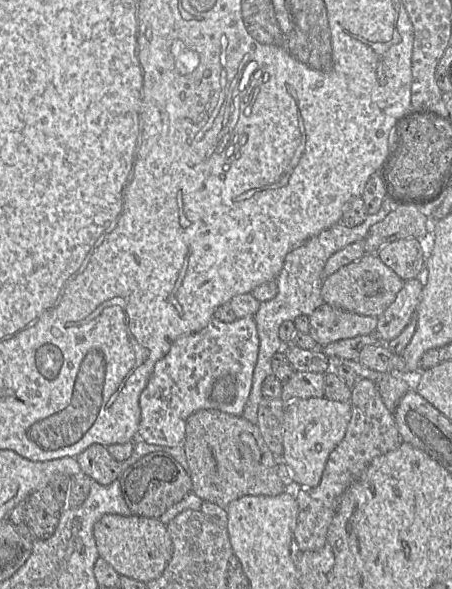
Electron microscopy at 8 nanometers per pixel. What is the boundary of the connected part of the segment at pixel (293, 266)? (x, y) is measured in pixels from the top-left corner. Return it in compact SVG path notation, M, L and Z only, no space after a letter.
M384 197L379 211L373 215L367 214L365 220L355 227L346 227L337 223L320 232L318 235L302 243L289 252L284 260L280 274L276 278L278 291L274 298L260 302L259 309L254 315L259 338L258 359L253 373L253 382L250 395L241 416L256 424L258 407L263 398L262 383L266 377L273 374L272 357L275 353L284 350L284 343L279 338L279 327L284 321L293 321L300 315L310 316L324 301L321 296L321 287L325 279L323 270L329 259L337 251L359 240L364 240L370 227L383 220L386 215L398 206L389 197Z

